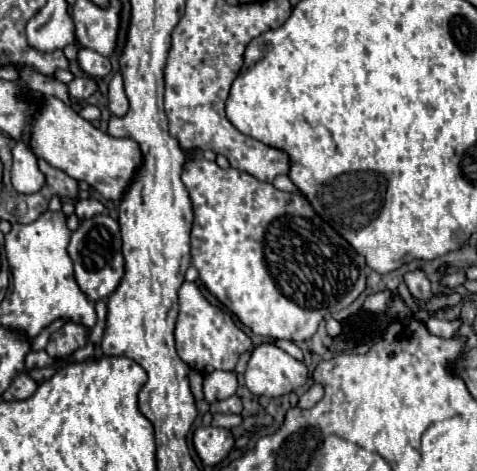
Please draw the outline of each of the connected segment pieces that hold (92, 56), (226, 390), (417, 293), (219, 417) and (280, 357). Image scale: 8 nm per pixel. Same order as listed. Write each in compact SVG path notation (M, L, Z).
M79 49L79 65L91 77L105 77L111 73L111 61L91 49Z
M213 371L209 377L205 377L205 383L203 383L207 403L227 399L235 395L235 389L237 389L235 373L225 373L225 371Z
M421 269L405 273L405 285L409 287L411 295L419 301L427 301L431 297L431 283L429 283L425 271L421 271Z
M214 414L211 425L214 427L221 427L231 429L232 427L238 426L242 423L241 415L232 414Z
M273 343L257 345L245 369L247 389L265 397L281 397L291 393L305 385L307 377L307 367Z

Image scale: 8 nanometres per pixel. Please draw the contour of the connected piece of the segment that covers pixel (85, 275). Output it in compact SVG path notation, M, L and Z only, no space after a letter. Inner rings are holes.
M97 215L91 219L81 221L79 229L73 231L71 243L69 243L69 255L75 265L75 279L81 287L81 291L87 295L89 301L99 301L111 295L123 273L123 255L121 255L121 235L119 235L119 223L111 219L109 215Z

